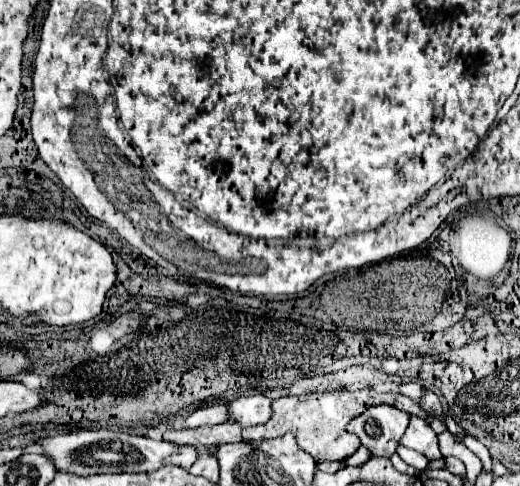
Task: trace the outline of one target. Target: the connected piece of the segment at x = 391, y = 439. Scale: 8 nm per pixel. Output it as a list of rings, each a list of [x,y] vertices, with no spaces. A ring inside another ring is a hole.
[[[372,406],[360,416],[352,418],[346,430],[350,430],[350,434],[356,434],[374,456],[388,458],[396,452],[400,436],[408,426],[410,416],[406,416],[408,414],[398,410],[396,406]]]

